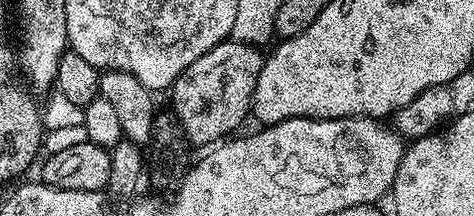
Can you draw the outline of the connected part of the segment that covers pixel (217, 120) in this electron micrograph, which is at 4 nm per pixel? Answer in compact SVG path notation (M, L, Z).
M227 38L208 54L196 58L175 78L168 95L174 105L172 111L183 134L191 145L214 146L225 141L251 115L256 90L256 78L260 78L263 53L253 44L241 44Z

